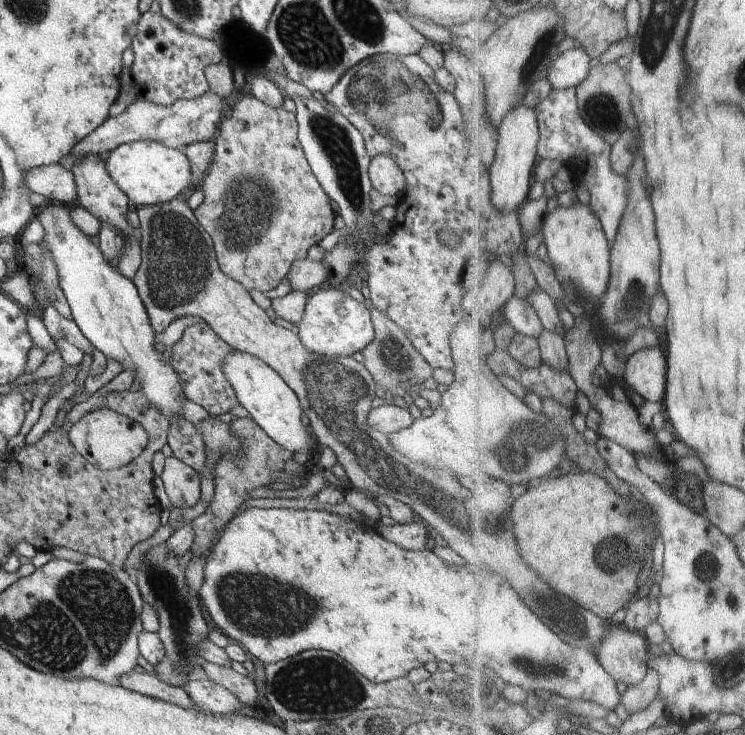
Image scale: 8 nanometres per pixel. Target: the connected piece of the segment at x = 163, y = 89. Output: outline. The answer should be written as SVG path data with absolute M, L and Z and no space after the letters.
M149 10L141 14L138 29L138 36L131 44L135 55L131 69L134 87L140 92L139 98L156 105L171 106L179 99L202 97L210 91L205 71L211 63L221 63L226 59L226 34L216 41L199 38L182 32L162 14L153 15Z

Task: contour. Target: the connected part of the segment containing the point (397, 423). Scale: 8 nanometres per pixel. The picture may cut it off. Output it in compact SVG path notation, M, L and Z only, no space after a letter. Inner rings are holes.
M384 404L373 408L367 417L367 425L387 436L406 430L415 421L417 420L412 418L408 409L399 408L395 404Z

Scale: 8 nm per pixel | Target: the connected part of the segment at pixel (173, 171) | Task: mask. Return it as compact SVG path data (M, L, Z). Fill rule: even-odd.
M135 141L118 146L105 161L112 181L126 194L130 206L158 205L174 201L194 184L191 163L180 149L155 141Z

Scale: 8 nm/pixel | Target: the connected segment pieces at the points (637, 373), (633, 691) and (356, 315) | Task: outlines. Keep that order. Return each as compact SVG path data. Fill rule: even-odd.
M646 348L631 356L624 380L647 402L659 404L667 399L669 369L669 356L662 348Z
M652 669L645 682L629 687L623 696L623 704L632 715L646 710L646 708L649 708L660 698L662 689L661 679L662 676L655 669Z
M318 287L310 295L304 315L295 331L306 351L328 357L351 357L352 353L362 351L368 346L375 336L371 322L371 312L366 308L365 304L351 298L346 291L328 287Z

